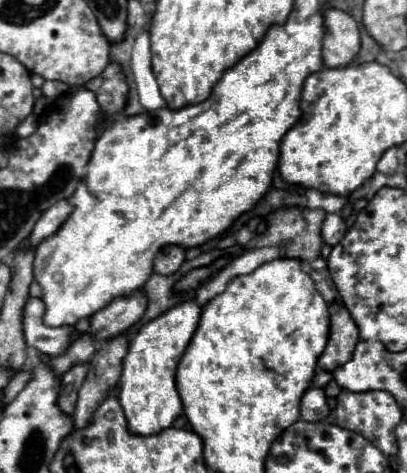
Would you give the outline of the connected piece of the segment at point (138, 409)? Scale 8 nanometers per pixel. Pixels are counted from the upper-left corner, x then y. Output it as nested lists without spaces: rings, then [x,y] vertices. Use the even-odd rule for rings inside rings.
[[[185,301],[145,323],[131,339],[129,353],[123,359],[117,399],[125,411],[127,427],[133,435],[155,435],[171,427],[171,423],[181,415],[183,403],[175,387],[175,369],[197,329],[199,315],[201,307],[195,301]]]

